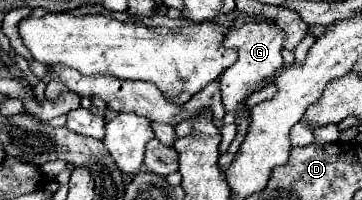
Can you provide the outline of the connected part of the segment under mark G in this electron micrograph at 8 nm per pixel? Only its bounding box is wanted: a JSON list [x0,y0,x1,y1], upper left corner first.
[219,22,283,112]

